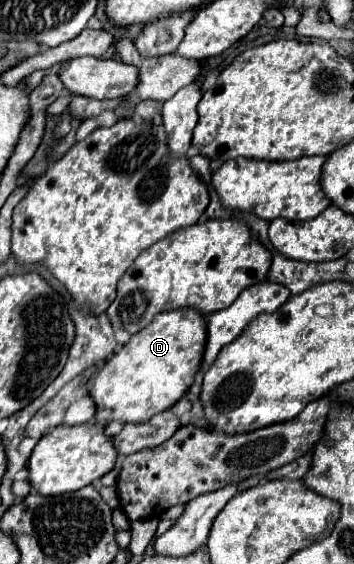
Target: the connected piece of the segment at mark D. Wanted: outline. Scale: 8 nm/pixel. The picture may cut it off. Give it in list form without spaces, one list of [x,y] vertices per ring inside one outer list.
[[[189,308],[173,310],[173,312],[161,312],[161,316],[153,318],[153,324],[145,326],[141,332],[133,334],[131,340],[111,358],[105,362],[103,368],[97,370],[89,384],[89,396],[95,400],[97,412],[95,420],[99,424],[107,424],[111,420],[123,420],[123,422],[145,422],[157,412],[169,410],[191,386],[193,376],[199,370],[201,364],[201,352],[205,348],[205,318],[197,316],[197,312]]]

